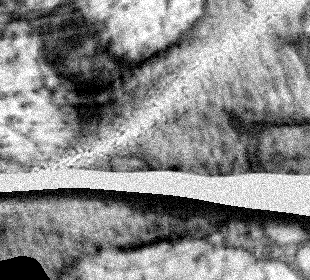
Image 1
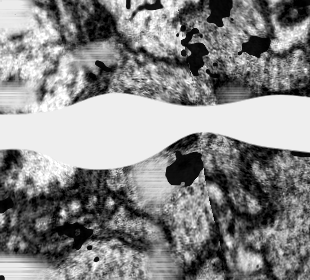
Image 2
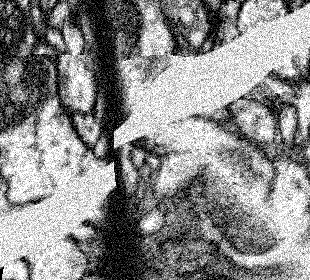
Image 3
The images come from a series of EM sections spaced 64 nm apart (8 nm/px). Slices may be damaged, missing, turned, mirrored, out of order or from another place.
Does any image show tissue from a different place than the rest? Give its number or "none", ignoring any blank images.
3

